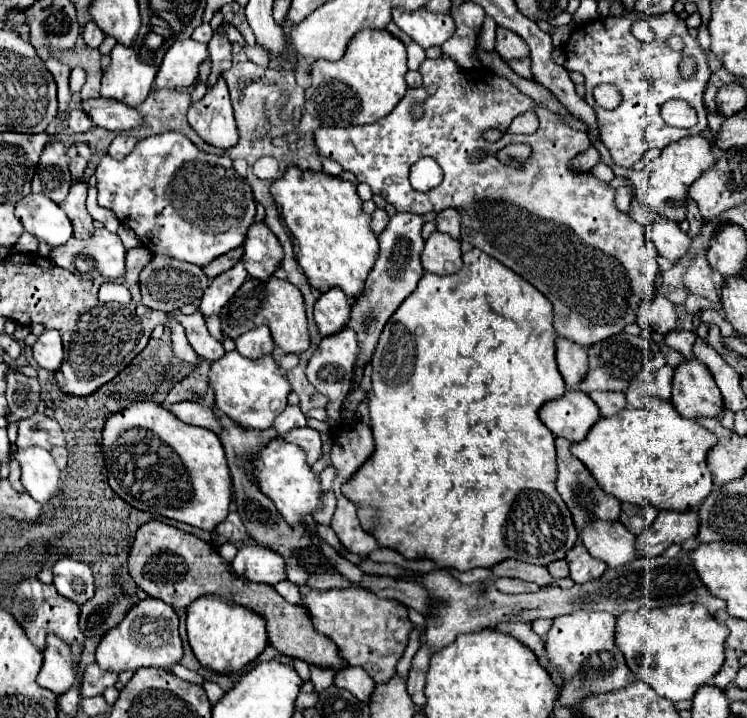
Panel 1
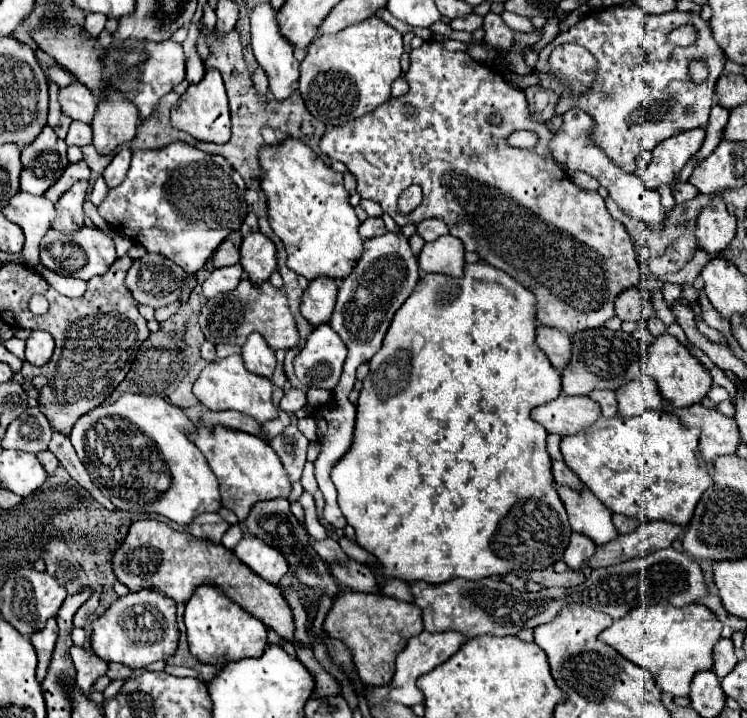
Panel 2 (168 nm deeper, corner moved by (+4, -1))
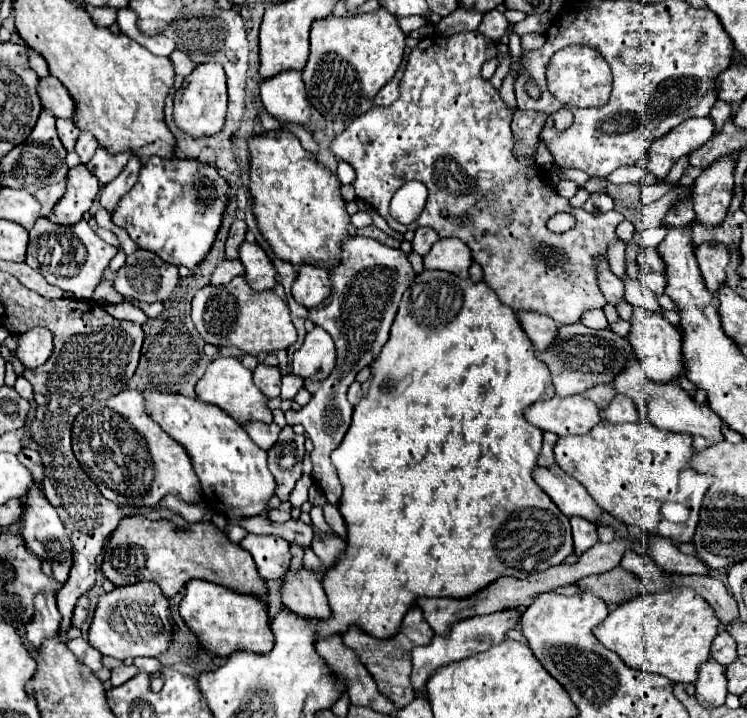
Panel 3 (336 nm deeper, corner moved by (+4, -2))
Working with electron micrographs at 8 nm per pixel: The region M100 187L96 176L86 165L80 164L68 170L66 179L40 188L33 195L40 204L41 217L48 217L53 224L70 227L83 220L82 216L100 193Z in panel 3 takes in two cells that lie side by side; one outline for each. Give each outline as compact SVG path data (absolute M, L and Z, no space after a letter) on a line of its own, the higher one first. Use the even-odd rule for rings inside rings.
M86 165L70 168L65 179L64 194L49 212L48 220L69 227L78 224L93 205L92 202L101 191L100 187L98 179L88 171Z
M62 179L61 182L51 184L51 186L45 186L45 188L40 188L40 190L33 194L34 198L36 198L40 204L39 215L41 217L48 217L49 212L56 206L60 197L63 196L64 191L65 179Z

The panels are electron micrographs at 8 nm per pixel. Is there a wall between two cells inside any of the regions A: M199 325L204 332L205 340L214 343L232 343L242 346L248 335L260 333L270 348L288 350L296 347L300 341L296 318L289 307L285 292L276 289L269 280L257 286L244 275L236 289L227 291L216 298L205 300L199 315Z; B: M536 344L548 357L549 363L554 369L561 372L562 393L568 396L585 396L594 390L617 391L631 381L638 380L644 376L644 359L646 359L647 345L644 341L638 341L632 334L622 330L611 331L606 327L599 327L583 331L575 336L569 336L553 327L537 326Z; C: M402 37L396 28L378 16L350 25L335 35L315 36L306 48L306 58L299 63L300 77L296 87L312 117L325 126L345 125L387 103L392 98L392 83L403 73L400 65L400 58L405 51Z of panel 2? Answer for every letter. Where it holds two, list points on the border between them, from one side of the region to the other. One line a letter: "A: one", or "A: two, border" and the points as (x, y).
A: one
B: two, border (571, 336), (571, 359), (561, 372)
C: one

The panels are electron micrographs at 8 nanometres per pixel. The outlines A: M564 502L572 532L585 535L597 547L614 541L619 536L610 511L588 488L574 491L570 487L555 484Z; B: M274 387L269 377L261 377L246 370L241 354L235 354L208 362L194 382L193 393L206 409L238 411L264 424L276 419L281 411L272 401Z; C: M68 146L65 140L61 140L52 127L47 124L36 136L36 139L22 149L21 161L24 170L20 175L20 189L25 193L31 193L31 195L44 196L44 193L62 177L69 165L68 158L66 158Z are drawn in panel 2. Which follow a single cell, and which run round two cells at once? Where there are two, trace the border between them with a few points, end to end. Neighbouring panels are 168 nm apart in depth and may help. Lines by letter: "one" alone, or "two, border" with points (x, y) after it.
A: one
B: one
C: one

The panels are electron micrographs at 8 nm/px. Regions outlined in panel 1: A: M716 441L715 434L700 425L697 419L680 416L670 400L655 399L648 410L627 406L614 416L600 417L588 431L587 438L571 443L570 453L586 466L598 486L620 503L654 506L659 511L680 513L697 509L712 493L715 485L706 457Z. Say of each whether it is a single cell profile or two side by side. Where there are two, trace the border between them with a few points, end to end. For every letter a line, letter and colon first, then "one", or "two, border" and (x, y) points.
A: one

